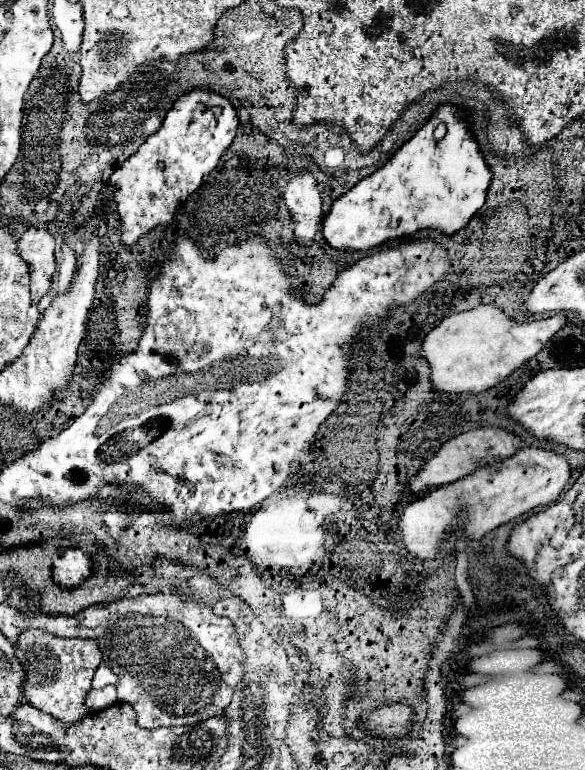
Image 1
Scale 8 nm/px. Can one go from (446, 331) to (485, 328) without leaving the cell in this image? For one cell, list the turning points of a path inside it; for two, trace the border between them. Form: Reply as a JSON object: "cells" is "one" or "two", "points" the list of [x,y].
{"cells":"one","points":[[465,336]]}

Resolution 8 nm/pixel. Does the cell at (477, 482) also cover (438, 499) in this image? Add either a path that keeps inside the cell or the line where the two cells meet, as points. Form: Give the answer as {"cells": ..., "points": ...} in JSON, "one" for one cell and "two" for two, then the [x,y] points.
{"cells":"one","points":[[457,490]]}

